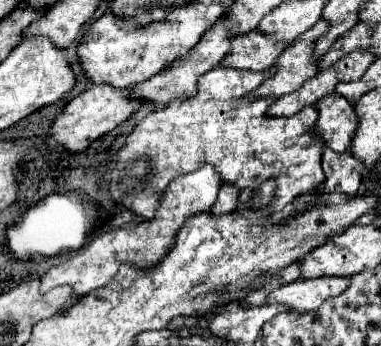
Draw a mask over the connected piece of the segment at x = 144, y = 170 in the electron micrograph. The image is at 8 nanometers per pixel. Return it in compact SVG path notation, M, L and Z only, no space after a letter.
M220 65L200 77L194 97L174 99L170 105L146 115L128 135L122 153L118 153L118 167L110 183L112 199L136 215L150 219L156 215L170 181L206 163L212 163L224 181L240 189L252 191L262 181L274 177L276 199L272 211L282 211L298 195L322 185L324 141L318 135L314 137L318 109L308 105L292 117L268 117L266 109L278 97L246 99L246 93L252 93L272 73L274 67L254 73Z

